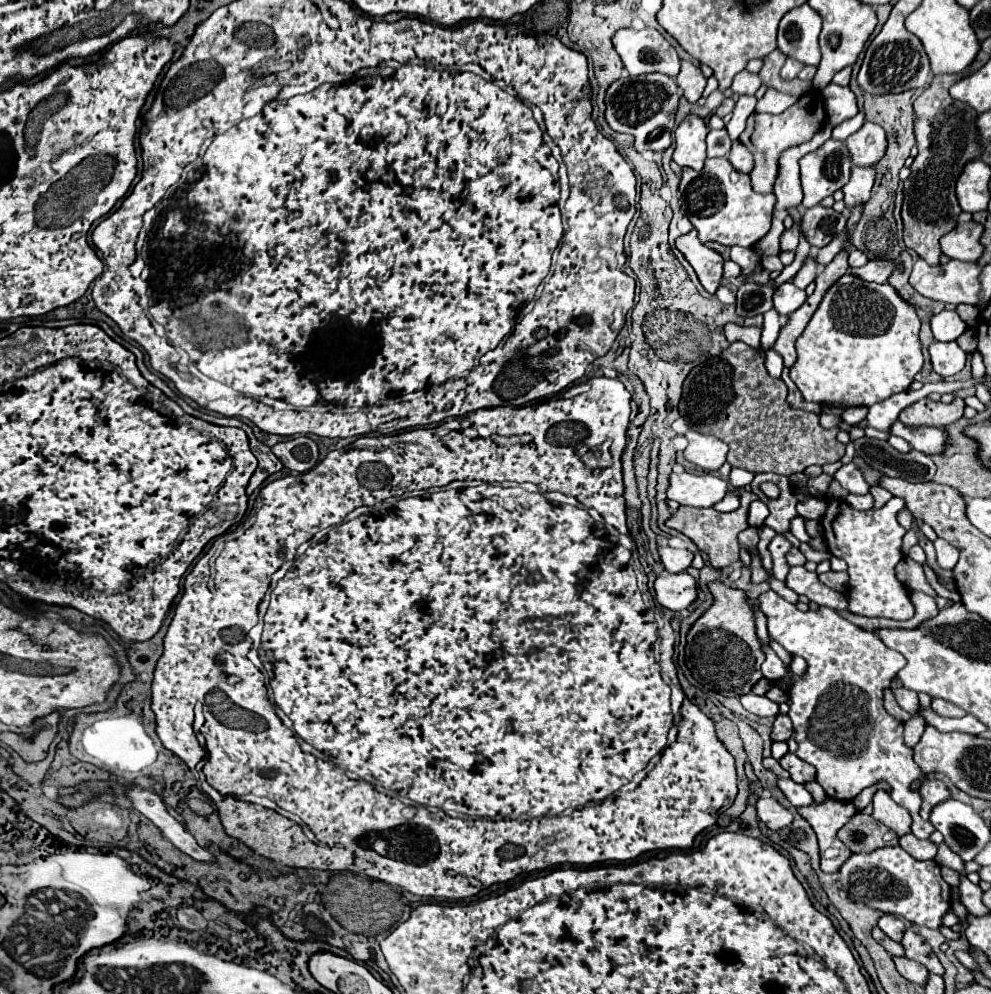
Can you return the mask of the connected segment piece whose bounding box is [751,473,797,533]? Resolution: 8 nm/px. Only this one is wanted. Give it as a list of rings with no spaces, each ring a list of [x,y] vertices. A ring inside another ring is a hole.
[[[757,473],[755,479],[751,481],[751,489],[753,489],[753,493],[757,493],[759,501],[763,501],[769,507],[769,517],[765,519],[765,525],[775,529],[777,533],[789,531],[789,521],[793,517],[797,517],[797,511],[795,511],[797,499],[793,497],[789,479],[781,477],[781,475],[773,475],[773,473]],[[765,481],[771,481],[771,483],[775,483],[779,487],[781,493],[779,493],[777,499],[771,499],[761,491],[759,485],[765,483]]]

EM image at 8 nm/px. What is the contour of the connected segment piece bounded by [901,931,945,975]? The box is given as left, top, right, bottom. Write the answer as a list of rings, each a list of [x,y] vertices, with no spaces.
[[[905,931],[905,937],[903,937],[901,945],[903,945],[905,955],[909,959],[913,959],[917,963],[923,963],[929,969],[929,973],[943,975],[943,971],[945,971],[943,965],[939,963],[939,959],[935,957],[935,953],[931,951],[931,947],[927,945],[927,941],[921,935],[917,935],[913,931]]]

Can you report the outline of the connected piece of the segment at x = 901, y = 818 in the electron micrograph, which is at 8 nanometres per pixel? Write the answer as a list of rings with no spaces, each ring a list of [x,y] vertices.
[[[883,789],[873,797],[873,819],[895,831],[899,837],[907,835],[911,829],[911,815],[907,809],[897,805]]]

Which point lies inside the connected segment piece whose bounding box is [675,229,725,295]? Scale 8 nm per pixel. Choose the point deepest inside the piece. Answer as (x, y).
(708, 264)

